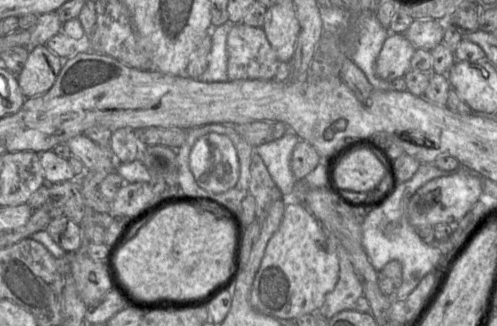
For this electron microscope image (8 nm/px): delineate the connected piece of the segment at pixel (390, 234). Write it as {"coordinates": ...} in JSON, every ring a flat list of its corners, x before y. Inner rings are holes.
{"coordinates":[[421,164,418,168,418,170,416,171,416,173,413,175,413,177,406,181,406,182,403,182,403,183,399,183,397,188,395,189,394,193,392,194,392,196,383,204,381,205,380,207,377,207,377,208,374,208,374,209,371,209,371,211,368,212,368,214,366,215,366,217,364,218,364,220,362,221,361,223,361,228,362,228,362,246,363,248,365,249,367,255,368,255,368,258,371,262,371,264,373,265,373,267,378,271,380,272,383,267,390,261,392,260,397,260,401,263,402,265,402,268,403,268,403,278,402,278,402,284,400,285,399,288,396,289,395,291,395,294,393,297,391,298,394,298,394,299,398,299,398,300,404,300,406,299,412,292,413,290,418,286,418,284,420,283,420,281,430,272,432,271,437,271,438,268,440,267,441,263,442,263,442,259,443,259,443,253,436,247,434,246,430,246,430,245,427,245,425,244,420,236,418,235,417,233,417,230,410,224,409,222,409,219,408,219,408,204,409,204,409,201,410,199,412,198,412,196,415,194,415,192,421,188,423,185,425,185,427,182,435,179,435,178,438,178,438,177,441,177,441,176,444,176,446,175,447,173,451,173,451,172,445,172,441,169,439,169,438,167,436,167,434,164]]}

